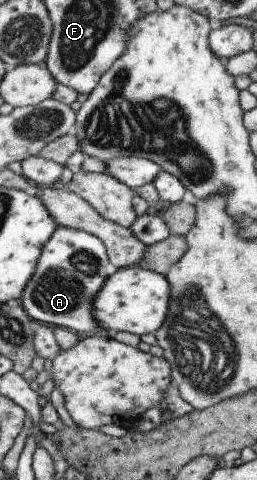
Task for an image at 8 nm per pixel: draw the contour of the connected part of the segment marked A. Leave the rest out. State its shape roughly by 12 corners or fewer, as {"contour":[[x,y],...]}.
{"contour":[[61,227],[21,299],[39,324],[103,334],[117,272],[105,244]]}

